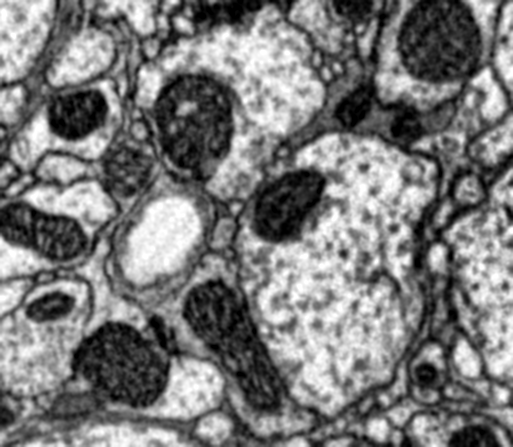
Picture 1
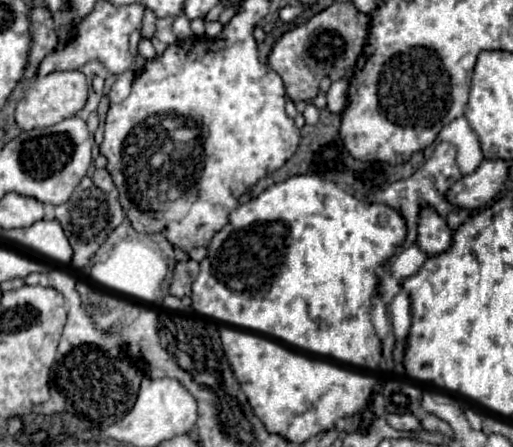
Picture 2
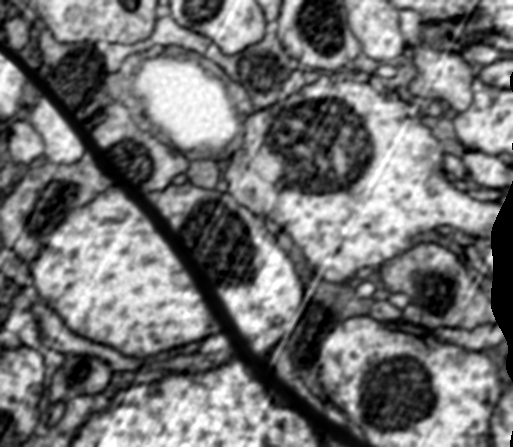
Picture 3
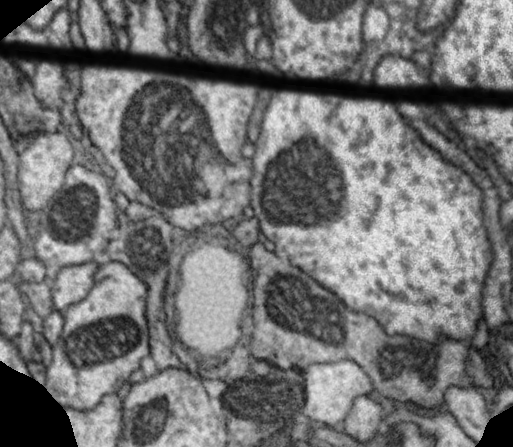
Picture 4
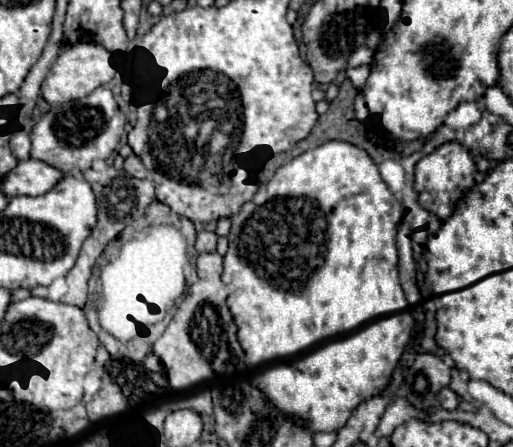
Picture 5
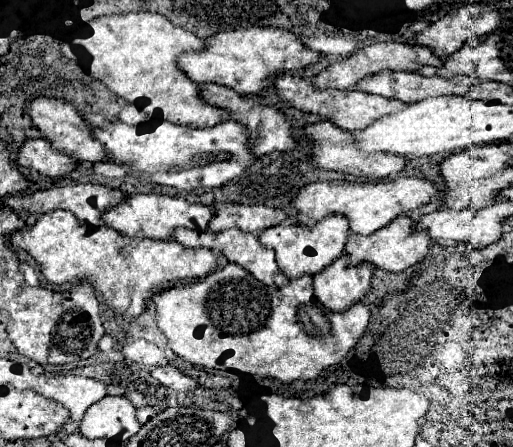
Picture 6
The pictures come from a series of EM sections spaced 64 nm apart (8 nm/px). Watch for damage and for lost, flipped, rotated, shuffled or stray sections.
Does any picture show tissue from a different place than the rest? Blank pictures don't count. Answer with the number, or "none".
6

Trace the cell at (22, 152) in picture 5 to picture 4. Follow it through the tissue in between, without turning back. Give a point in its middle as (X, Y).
(33, 270)

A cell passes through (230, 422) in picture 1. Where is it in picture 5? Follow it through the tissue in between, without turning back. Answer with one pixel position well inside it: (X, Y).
(182, 429)

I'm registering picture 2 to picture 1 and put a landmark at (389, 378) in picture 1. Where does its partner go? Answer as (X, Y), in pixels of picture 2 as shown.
(362, 398)

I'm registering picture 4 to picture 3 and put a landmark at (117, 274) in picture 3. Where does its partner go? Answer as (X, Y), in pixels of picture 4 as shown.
(421, 252)

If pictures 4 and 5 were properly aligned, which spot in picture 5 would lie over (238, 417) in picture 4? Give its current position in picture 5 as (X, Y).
(109, 386)

